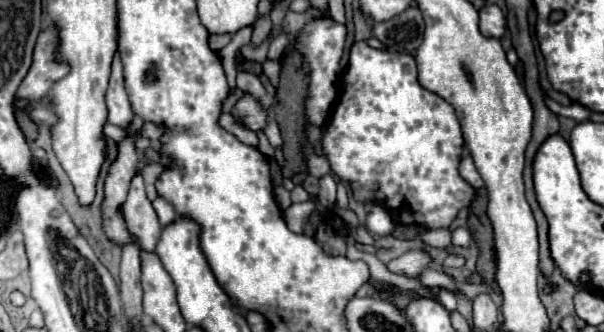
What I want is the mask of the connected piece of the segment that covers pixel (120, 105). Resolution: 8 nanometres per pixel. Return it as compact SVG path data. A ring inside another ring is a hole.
M115 54L115 60L113 60L113 72L111 72L109 90L107 90L107 108L109 108L109 122L123 130L127 130L135 120L135 114L131 110L131 104L123 86L123 66L121 66L119 54Z

